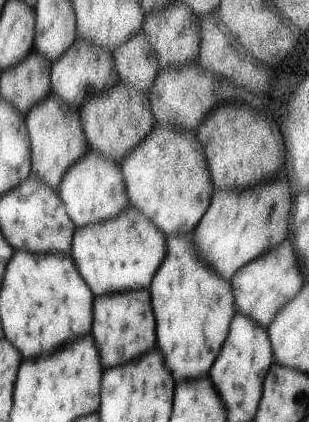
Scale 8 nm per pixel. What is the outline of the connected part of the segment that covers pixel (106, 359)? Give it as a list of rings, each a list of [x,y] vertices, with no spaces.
[[[148,288],[114,292],[95,297],[93,340],[100,352],[101,368],[117,368],[127,362],[141,360],[142,355],[157,348],[156,318],[152,311],[152,298]]]

